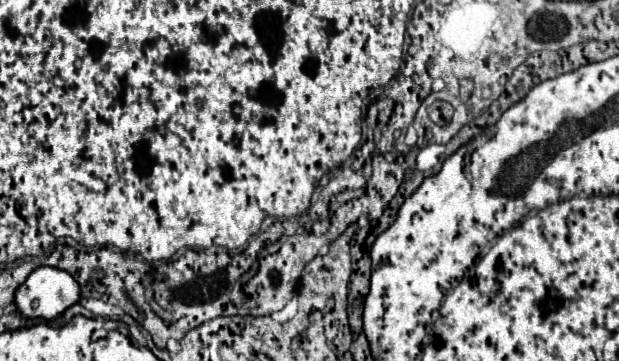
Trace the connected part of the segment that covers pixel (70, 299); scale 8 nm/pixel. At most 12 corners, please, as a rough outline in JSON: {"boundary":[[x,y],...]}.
{"boundary":[[36,268],[16,292],[26,318],[54,320],[80,302],[64,270]]}

